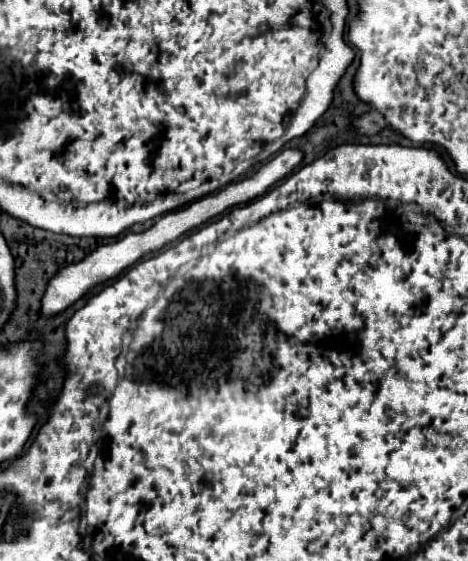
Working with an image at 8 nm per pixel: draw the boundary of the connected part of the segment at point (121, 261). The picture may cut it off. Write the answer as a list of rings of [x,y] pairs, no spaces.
[[[285,148],[281,150],[275,158],[271,158],[267,164],[263,164],[259,168],[259,172],[255,172],[253,176],[247,176],[239,182],[231,182],[227,184],[223,190],[215,192],[215,194],[209,194],[209,196],[203,196],[191,204],[187,204],[185,208],[181,210],[175,210],[175,212],[169,212],[165,214],[163,218],[159,218],[151,228],[143,230],[143,232],[129,232],[125,234],[121,240],[113,242],[113,244],[105,244],[105,246],[99,246],[97,250],[93,250],[89,256],[85,256],[81,262],[75,262],[75,264],[69,264],[65,268],[61,268],[49,282],[47,282],[47,288],[45,288],[45,294],[41,296],[41,316],[55,316],[63,310],[67,310],[71,304],[75,304],[81,296],[85,296],[91,288],[95,288],[97,284],[105,282],[105,280],[111,280],[111,278],[117,278],[125,268],[133,266],[137,260],[141,260],[145,254],[149,252],[155,252],[159,248],[163,248],[165,244],[171,244],[175,242],[179,236],[183,236],[185,232],[205,224],[207,220],[223,214],[227,208],[231,206],[237,206],[237,204],[245,204],[261,194],[265,194],[269,190],[269,186],[273,186],[275,182],[279,182],[281,178],[285,178],[287,174],[291,174],[303,160],[303,152],[299,148]]]

